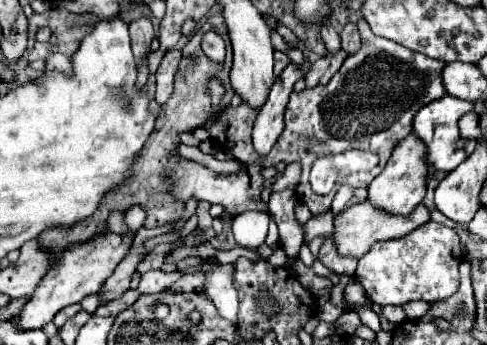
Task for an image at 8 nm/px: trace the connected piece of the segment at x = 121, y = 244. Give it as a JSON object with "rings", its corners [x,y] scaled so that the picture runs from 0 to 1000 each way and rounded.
{"rings":[[[290,600],[265,606],[257,617],[257,646],[269,664],[265,681],[248,687],[248,681],[236,681],[236,675],[220,670],[220,675],[195,687],[191,699],[179,699],[179,704],[166,704],[166,710],[154,710],[154,716],[138,722],[121,745],[121,757],[97,786],[97,797],[88,803],[80,832],[72,838],[68,861],[47,890],[35,948],[39,954],[88,954],[101,930],[109,930],[109,919],[129,890],[150,884],[150,878],[166,878],[179,855],[199,855],[203,838],[211,832],[211,820],[220,814],[220,803],[228,803],[228,791],[244,768],[244,757],[261,739],[261,728],[273,704],[273,681],[281,675],[281,664],[294,658],[294,641],[298,641],[298,606],[290,606]]]}

